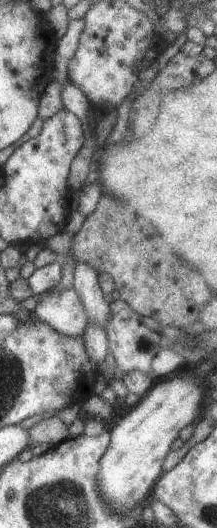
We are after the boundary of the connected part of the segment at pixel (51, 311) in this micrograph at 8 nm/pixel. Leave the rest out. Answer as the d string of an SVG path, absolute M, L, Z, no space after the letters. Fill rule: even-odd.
M75 288L43 296L33 315L72 338L85 338L91 325L84 301Z

